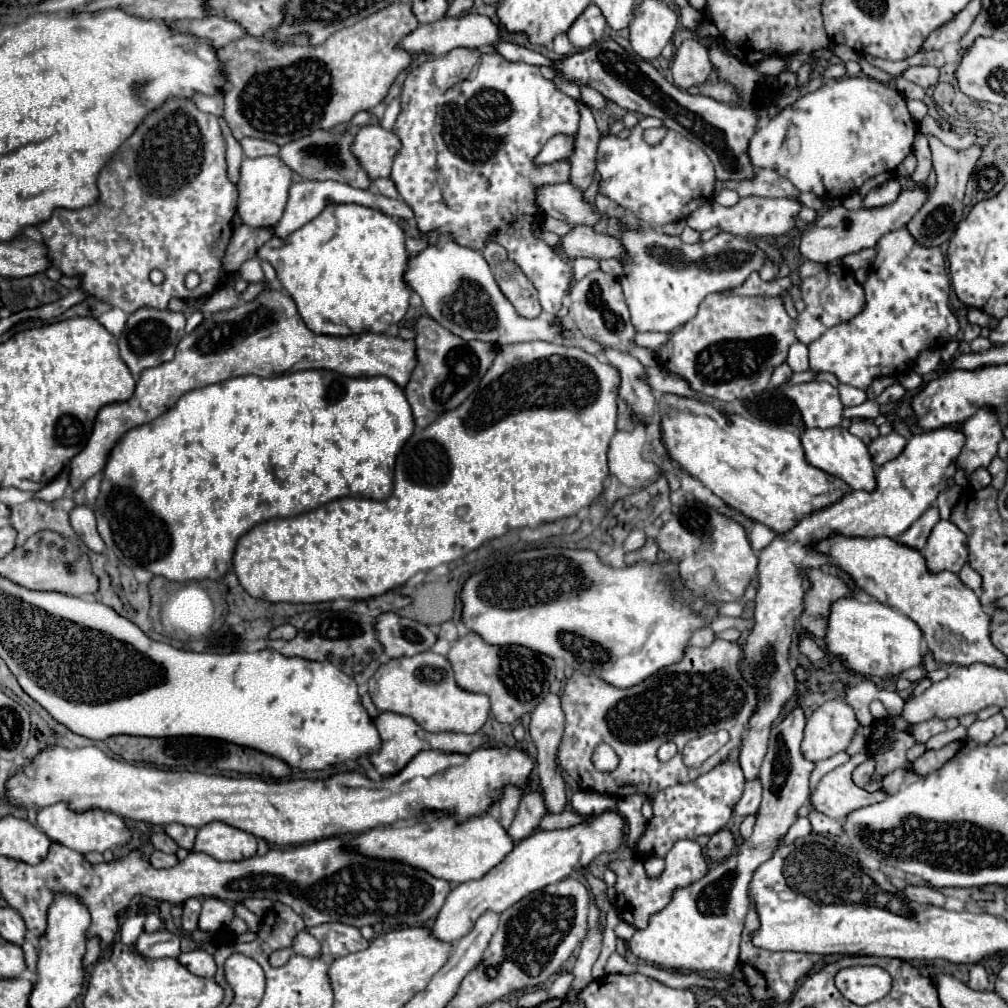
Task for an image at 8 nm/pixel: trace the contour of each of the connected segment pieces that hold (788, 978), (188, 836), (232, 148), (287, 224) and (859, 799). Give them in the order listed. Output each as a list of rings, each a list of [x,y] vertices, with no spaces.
[[[754,905],[752,909],[748,911],[746,915],[746,925],[744,925],[744,933],[742,933],[742,943],[740,943],[740,967],[744,971],[744,977],[746,977],[746,983],[752,987],[752,993],[754,993],[754,999],[760,999],[760,1001],[772,1001],[772,1003],[782,1003],[782,1001],[788,1001],[796,989],[796,983],[808,975],[812,971],[812,967],[822,959],[822,955],[810,955],[810,953],[792,953],[792,951],[780,951],[780,953],[772,953],[772,951],[766,951],[766,949],[758,949],[750,943],[750,933],[758,929],[758,915],[754,911]]]
[[[170,823],[170,825],[164,827],[164,833],[170,835],[170,837],[172,837],[180,847],[184,847],[184,849],[192,849],[196,831],[198,831],[198,829],[186,827],[186,825],[180,825],[180,823]]]
[[[224,117],[218,119],[220,123],[220,129],[224,133],[224,141],[226,141],[226,163],[228,163],[228,177],[232,183],[238,181],[238,175],[240,175],[240,161],[242,161],[242,147],[240,143],[234,139],[228,123],[224,121]]]
[[[298,181],[292,183],[290,187],[290,197],[284,209],[282,219],[276,225],[276,237],[286,237],[292,231],[300,229],[302,225],[306,225],[308,221],[312,221],[326,205],[330,203],[358,203],[358,205],[368,205],[374,209],[380,209],[382,213],[390,215],[390,217],[414,217],[414,211],[410,209],[410,205],[406,205],[402,199],[388,199],[376,191],[364,191],[364,189],[354,189],[350,185],[342,185],[338,181]]]
[[[868,745],[860,753],[852,755],[852,759],[848,763],[826,773],[822,777],[818,789],[814,793],[810,793],[810,803],[814,805],[814,809],[832,817],[832,819],[842,819],[854,809],[884,801],[888,795],[884,789],[870,793],[852,781],[854,767],[858,767],[866,759],[870,759]]]

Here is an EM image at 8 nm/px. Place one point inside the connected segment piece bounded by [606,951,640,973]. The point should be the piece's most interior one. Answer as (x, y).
(616, 964)

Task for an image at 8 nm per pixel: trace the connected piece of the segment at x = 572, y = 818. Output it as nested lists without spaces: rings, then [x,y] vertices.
[[[562,811],[562,813],[554,813],[554,815],[544,815],[544,819],[540,821],[542,829],[564,829],[564,827],[572,827],[576,823],[580,823],[582,817],[574,811]]]

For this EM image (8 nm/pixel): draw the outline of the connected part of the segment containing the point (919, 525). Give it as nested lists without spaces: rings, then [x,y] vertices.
[[[930,507],[918,521],[914,521],[914,525],[910,525],[910,529],[906,529],[898,541],[908,545],[908,547],[914,547],[914,549],[922,549],[926,545],[926,539],[932,531],[932,527],[940,521],[940,511],[938,507]]]

